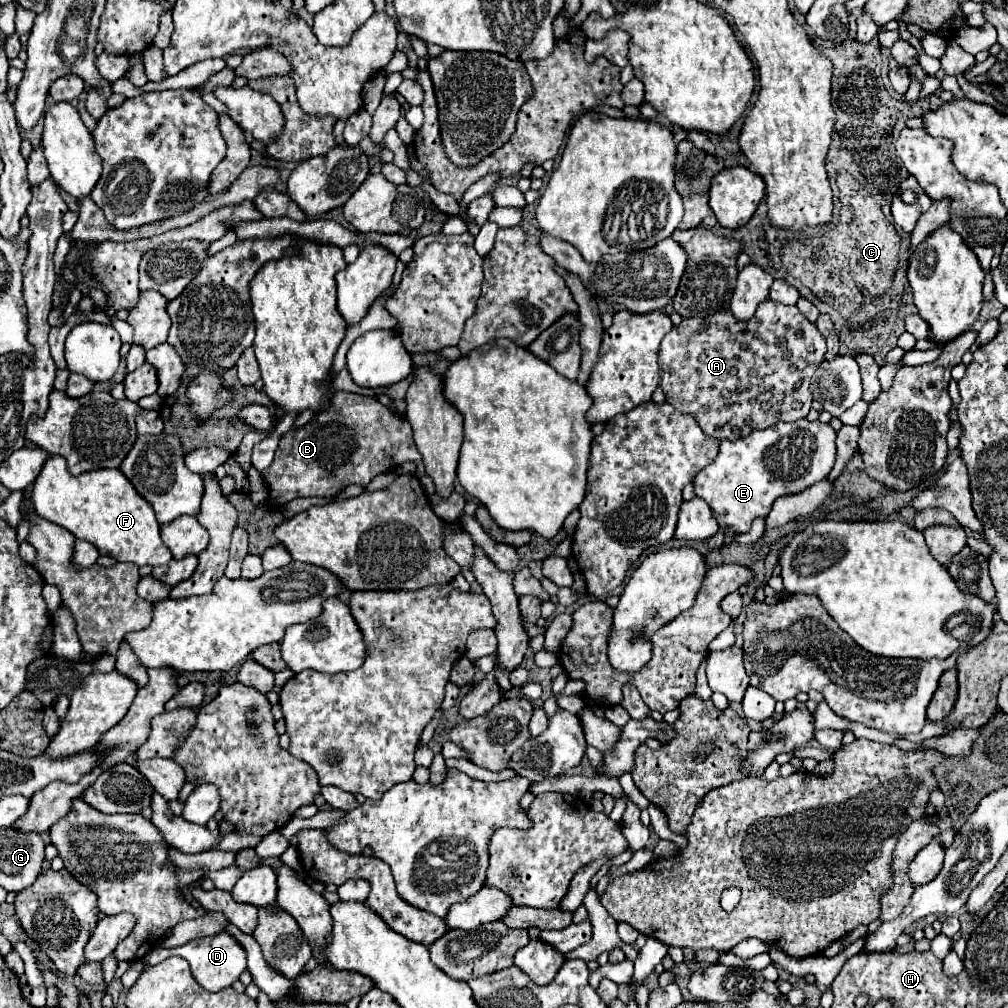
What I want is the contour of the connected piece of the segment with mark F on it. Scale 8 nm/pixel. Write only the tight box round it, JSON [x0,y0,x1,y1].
[32,454,172,566]

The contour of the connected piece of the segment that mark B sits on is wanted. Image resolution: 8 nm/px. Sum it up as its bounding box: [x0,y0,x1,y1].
[262,390,424,506]

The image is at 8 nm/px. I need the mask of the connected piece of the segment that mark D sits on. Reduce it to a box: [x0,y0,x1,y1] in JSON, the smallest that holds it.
[146,932,246,992]

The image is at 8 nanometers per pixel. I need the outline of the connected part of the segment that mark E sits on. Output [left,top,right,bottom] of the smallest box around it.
[694,418,836,532]

